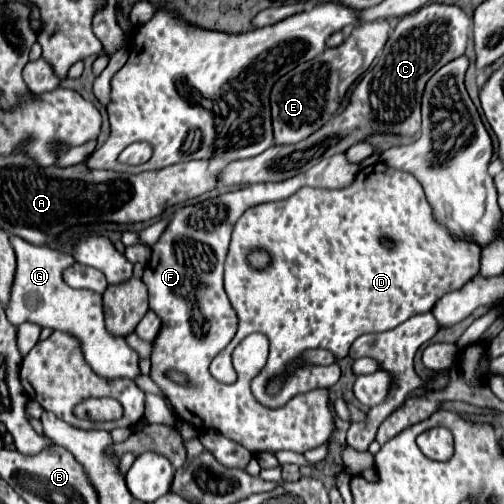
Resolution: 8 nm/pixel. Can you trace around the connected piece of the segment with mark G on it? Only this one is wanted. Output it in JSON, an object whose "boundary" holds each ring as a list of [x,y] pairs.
{"boundary":[[[11,236],[11,244],[17,254],[17,272],[11,286],[11,300],[7,304],[7,318],[11,324],[35,322],[43,328],[65,330],[79,338],[85,360],[103,378],[131,378],[139,376],[139,356],[131,350],[125,338],[117,338],[105,332],[103,326],[103,302],[97,300],[93,290],[77,290],[63,282],[63,270],[75,260],[69,254],[53,250],[49,246],[35,246],[19,236]]]}

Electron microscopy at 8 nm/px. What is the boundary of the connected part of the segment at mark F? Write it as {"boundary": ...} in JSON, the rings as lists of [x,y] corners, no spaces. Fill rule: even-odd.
{"boundary":[[[337,154],[337,156],[325,158],[323,162],[315,164],[311,170],[303,172],[301,176],[293,176],[293,178],[283,180],[283,182],[265,182],[255,186],[247,186],[243,190],[227,192],[227,194],[221,194],[221,196],[217,196],[213,200],[197,202],[197,204],[185,206],[185,208],[175,212],[175,216],[171,218],[171,222],[169,222],[167,230],[163,232],[163,236],[151,246],[153,256],[151,256],[149,264],[145,266],[143,282],[145,282],[147,290],[149,290],[149,308],[161,318],[159,336],[155,336],[155,340],[151,344],[153,350],[151,350],[151,374],[149,376],[161,388],[163,396],[169,400],[169,404],[173,406],[175,414],[181,420],[185,420],[185,422],[189,422],[189,424],[193,424],[195,428],[201,428],[201,430],[217,430],[223,436],[243,444],[253,454],[279,452],[279,450],[307,452],[307,450],[313,450],[313,448],[317,448],[317,446],[331,440],[333,414],[331,414],[331,408],[329,408],[327,390],[315,390],[315,392],[307,392],[307,394],[297,394],[285,406],[269,410],[267,406],[259,404],[253,398],[249,380],[237,380],[235,384],[221,384],[211,376],[209,364],[211,364],[213,356],[219,354],[223,350],[223,346],[227,346],[231,342],[231,338],[235,336],[235,332],[237,332],[237,314],[233,312],[233,306],[229,304],[229,298],[227,298],[227,294],[223,290],[223,276],[221,276],[223,274],[221,258],[227,256],[233,224],[241,218],[241,214],[247,208],[257,206],[261,202],[283,200],[289,194],[295,194],[303,186],[345,188],[347,184],[351,184],[355,180],[357,172],[359,172],[357,164],[349,164],[349,160],[345,160],[345,154]],[[167,370],[183,372],[189,378],[189,382],[193,382],[191,384],[193,388],[173,384],[165,376]]]}

